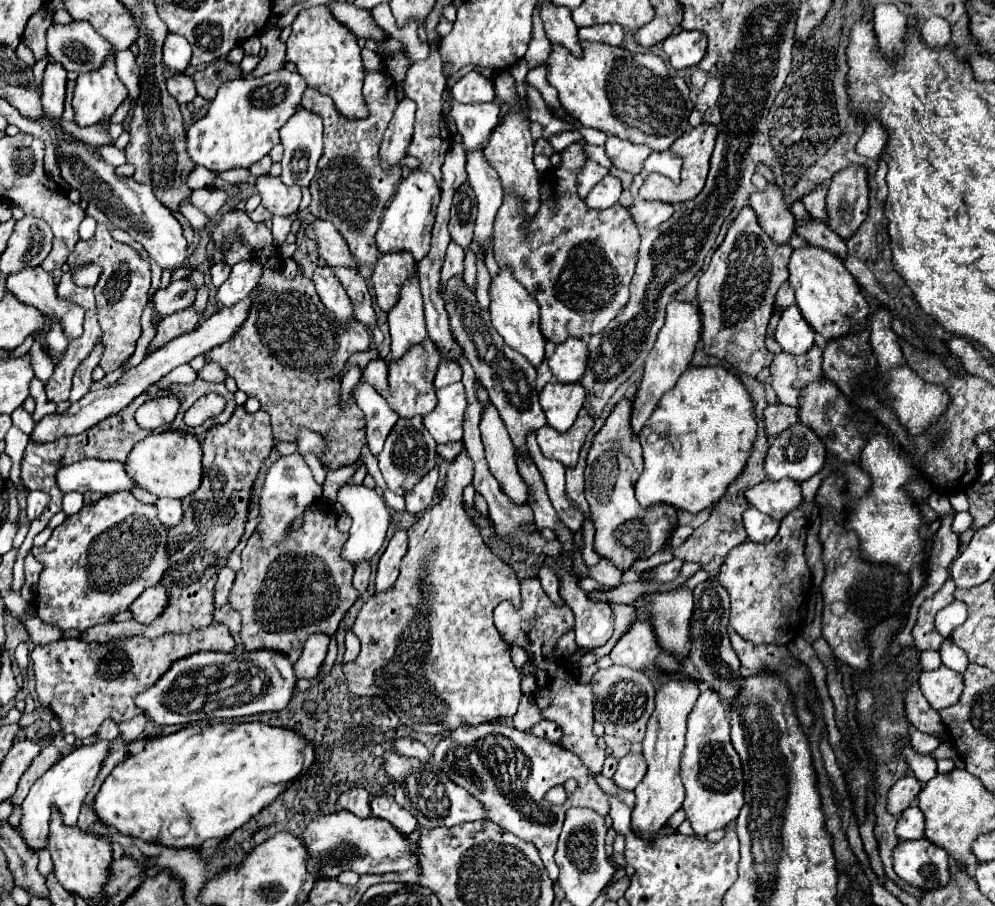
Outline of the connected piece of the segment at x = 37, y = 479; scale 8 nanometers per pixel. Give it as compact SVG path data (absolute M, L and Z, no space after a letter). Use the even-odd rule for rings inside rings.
M130 404L130 406L126 406L124 410L120 410L120 414L108 416L106 420L102 420L102 422L98 422L96 426L88 428L84 434L78 434L78 436L60 436L58 440L48 442L48 444L34 444L34 442L30 442L30 444L26 446L24 460L22 460L22 482L20 482L20 486L24 486L26 490L44 490L46 494L50 494L50 502L48 502L48 506L46 506L42 518L30 523L26 538L18 549L17 560L13 567L12 590L20 592L24 586L24 559L27 552L34 546L34 537L47 527L48 520L50 520L56 512L62 510L62 492L60 492L60 488L56 486L56 478L54 478L56 472L58 472L58 468L62 468L62 466L66 466L66 464L72 464L72 462L78 462L78 460L84 460L84 458L98 458L98 460L118 460L118 462L124 462L126 456L128 456L128 452L132 450L132 446L154 432L154 430L142 430L142 428L136 424L136 420L134 420L134 410L136 410L136 404Z

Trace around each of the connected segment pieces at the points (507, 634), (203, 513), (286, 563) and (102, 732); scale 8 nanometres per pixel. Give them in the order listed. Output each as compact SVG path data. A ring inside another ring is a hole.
M536 576L524 578L522 582L522 604L516 608L510 600L504 600L494 610L494 622L510 646L522 648L532 666L536 666L536 690L532 694L532 702L538 706L544 720L556 722L562 728L562 748L574 752L584 766L590 770L590 774L600 774L604 766L606 752L596 746L596 736L592 732L594 724L594 694L590 684L578 682L562 664L562 660L556 656L558 640L574 628L574 614L568 606L556 606L546 592L540 586L540 580Z
M238 408L226 424L216 424L206 432L202 440L202 484L196 492L182 498L184 518L178 526L168 528L168 558L170 566L164 572L160 584L168 590L170 602L164 614L156 622L142 626L138 622L108 622L104 626L94 626L82 632L86 642L108 642L128 636L158 638L162 634L188 634L192 630L204 628L212 622L214 602L212 592L218 578L218 570L226 566L228 556L240 542L246 526L248 504L252 498L252 486L260 472L260 466L270 456L274 448L274 436L270 418L264 410L248 414Z
M316 500L312 506L308 506L302 526L298 530L290 530L288 538L280 542L280 546L274 546L272 550L260 548L260 530L248 538L248 544L242 552L242 570L236 574L236 582L230 592L230 606L242 616L240 636L248 652L276 650L296 662L310 634L320 632L332 636L338 630L340 620L358 598L358 590L352 586L354 568L340 558L346 538L348 536L336 528L336 512L324 500Z
M106 720L106 722L98 728L98 732L96 732L94 736L84 738L82 742L84 742L84 744L94 744L94 742L98 742L98 740L114 740L116 736L118 736L118 724L116 724L114 720Z

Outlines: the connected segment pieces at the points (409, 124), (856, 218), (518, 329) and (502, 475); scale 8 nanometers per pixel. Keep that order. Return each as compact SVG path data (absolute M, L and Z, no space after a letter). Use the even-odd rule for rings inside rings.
M404 98L398 104L392 122L388 124L388 130L380 144L380 166L384 166L386 170L398 166L400 160L406 156L406 148L408 142L412 140L412 130L414 130L414 112L416 112L416 102Z
M850 166L838 172L828 184L826 214L828 228L848 240L864 222L868 212L868 182L862 166Z
M500 268L498 274L490 282L490 318L496 328L496 332L504 338L504 342L520 352L532 366L538 366L544 360L544 336L540 332L540 312L538 312L538 302L526 292L522 284L518 284L510 272L510 268Z
M490 402L484 404L482 422L480 422L482 442L486 450L486 460L490 464L490 472L498 478L502 492L516 502L518 506L528 502L528 486L522 480L516 464L516 450L508 436L508 430Z

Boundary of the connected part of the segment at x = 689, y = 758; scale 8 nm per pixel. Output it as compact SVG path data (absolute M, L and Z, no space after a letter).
M706 686L696 700L696 706L688 714L686 746L682 752L680 776L686 788L686 800L682 804L686 818L696 834L704 836L712 830L724 828L738 818L740 806L744 806L744 776L740 758L730 742L728 708L720 702L720 694Z

